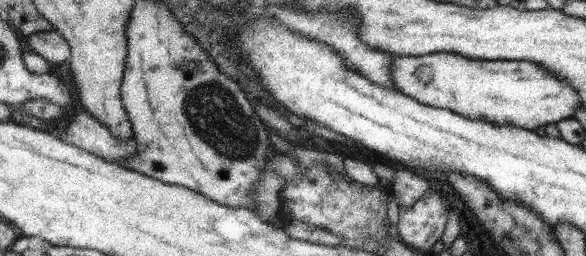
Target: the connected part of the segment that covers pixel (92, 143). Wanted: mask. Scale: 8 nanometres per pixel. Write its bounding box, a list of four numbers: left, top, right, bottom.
[59,111,135,162]

